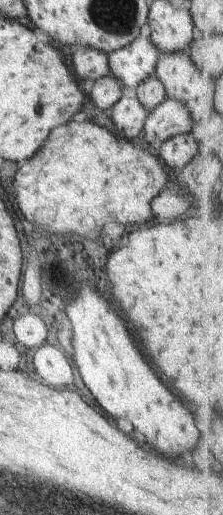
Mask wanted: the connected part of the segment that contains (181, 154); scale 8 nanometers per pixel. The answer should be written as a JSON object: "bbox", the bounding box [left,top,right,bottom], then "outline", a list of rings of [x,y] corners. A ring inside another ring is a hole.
{"bbox":[158,132,200,174],"outline":[[[186,132],[169,138],[161,144],[158,155],[172,174],[181,171],[200,151],[192,133]]]}

